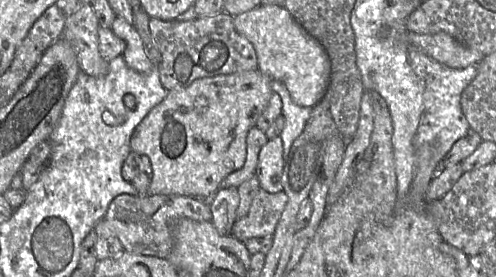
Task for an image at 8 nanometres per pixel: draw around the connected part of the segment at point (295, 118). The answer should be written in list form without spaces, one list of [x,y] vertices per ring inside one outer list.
[[[270,79],[270,85],[272,90],[277,92],[282,100],[281,114],[285,117],[285,124],[280,136],[283,141],[285,162],[293,141],[301,134],[313,107],[296,104],[284,83]]]

